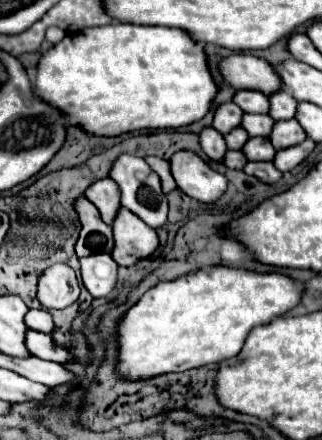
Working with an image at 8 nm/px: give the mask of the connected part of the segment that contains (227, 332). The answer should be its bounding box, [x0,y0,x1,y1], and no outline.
[117,264,303,380]

